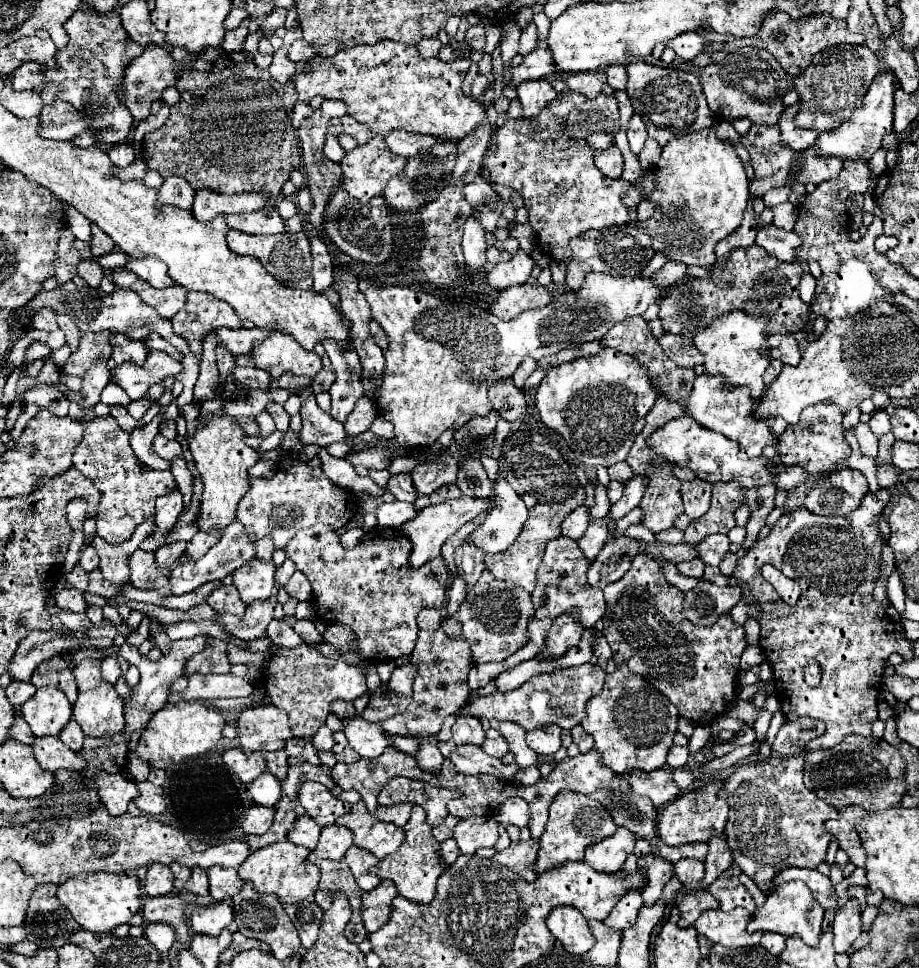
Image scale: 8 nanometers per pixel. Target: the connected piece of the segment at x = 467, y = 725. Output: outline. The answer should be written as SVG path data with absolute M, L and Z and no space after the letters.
M459 716L453 724L453 742L455 744L475 744L481 746L485 740L485 730L481 728L479 718Z

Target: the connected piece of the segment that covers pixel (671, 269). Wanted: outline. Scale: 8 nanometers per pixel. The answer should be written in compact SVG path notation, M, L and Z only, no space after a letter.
M667 262L659 272L655 272L653 276L651 276L651 280L653 280L653 284L657 286L657 288L667 288L667 286L671 286L671 284L675 284L677 280L681 280L683 276L685 276L685 270L687 270L687 266L681 266L679 262Z

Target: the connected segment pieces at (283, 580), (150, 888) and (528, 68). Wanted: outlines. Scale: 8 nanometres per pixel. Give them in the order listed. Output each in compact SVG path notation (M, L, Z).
M285 560L283 562L283 566L281 568L277 568L277 572L275 572L275 578L277 578L277 582L281 584L281 586L285 586L287 582L289 582L289 578L293 576L293 572L295 572L295 564L293 564L293 560Z
M151 864L143 888L145 888L145 894L151 898L171 894L173 892L173 874L171 874L169 866Z
M539 34L537 48L523 56L523 64L517 68L511 68L513 86L525 80L537 80L537 78L549 78L559 74L557 68L553 68L553 56L549 56L549 44L545 44L547 34Z

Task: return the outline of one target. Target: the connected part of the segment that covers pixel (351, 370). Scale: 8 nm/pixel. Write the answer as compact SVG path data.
M333 340L325 342L325 350L331 358L333 370L337 374L335 384L331 386L331 416L335 420L345 422L345 418L353 412L355 402L363 396L363 384L361 384L361 362L353 348L339 350L339 346Z

